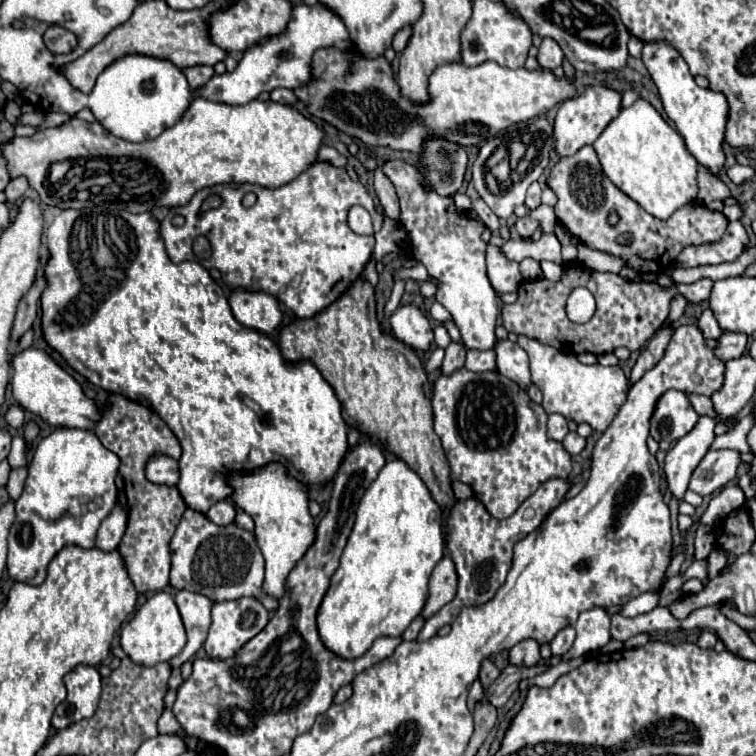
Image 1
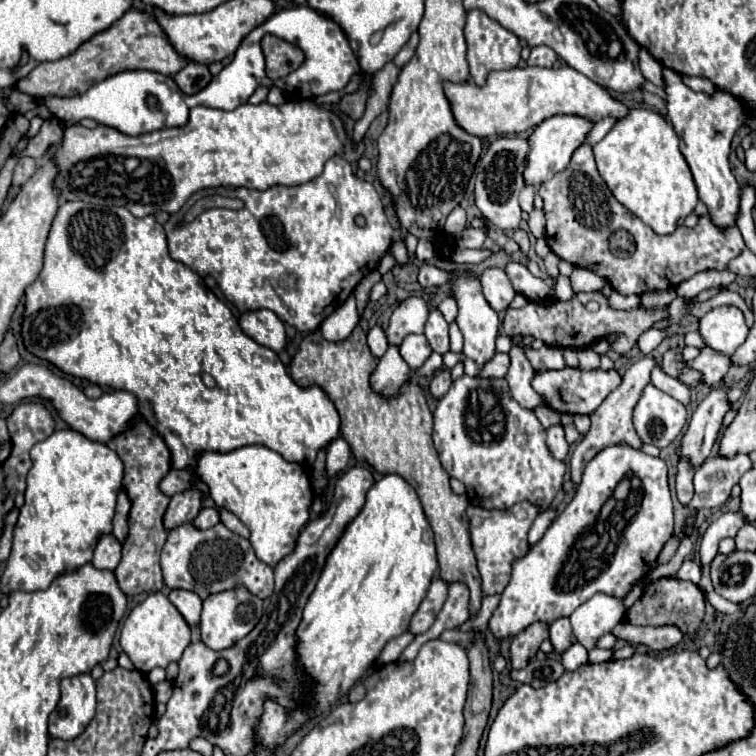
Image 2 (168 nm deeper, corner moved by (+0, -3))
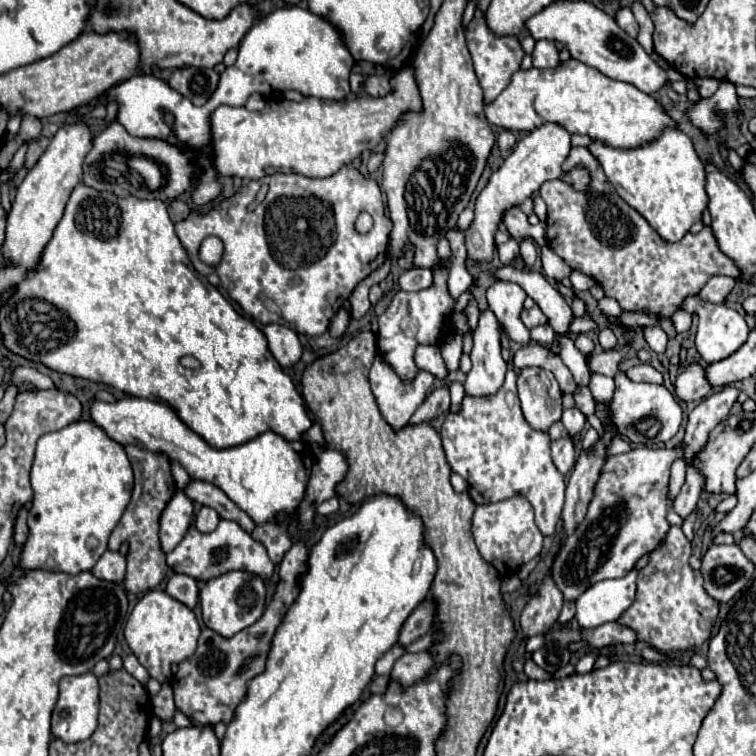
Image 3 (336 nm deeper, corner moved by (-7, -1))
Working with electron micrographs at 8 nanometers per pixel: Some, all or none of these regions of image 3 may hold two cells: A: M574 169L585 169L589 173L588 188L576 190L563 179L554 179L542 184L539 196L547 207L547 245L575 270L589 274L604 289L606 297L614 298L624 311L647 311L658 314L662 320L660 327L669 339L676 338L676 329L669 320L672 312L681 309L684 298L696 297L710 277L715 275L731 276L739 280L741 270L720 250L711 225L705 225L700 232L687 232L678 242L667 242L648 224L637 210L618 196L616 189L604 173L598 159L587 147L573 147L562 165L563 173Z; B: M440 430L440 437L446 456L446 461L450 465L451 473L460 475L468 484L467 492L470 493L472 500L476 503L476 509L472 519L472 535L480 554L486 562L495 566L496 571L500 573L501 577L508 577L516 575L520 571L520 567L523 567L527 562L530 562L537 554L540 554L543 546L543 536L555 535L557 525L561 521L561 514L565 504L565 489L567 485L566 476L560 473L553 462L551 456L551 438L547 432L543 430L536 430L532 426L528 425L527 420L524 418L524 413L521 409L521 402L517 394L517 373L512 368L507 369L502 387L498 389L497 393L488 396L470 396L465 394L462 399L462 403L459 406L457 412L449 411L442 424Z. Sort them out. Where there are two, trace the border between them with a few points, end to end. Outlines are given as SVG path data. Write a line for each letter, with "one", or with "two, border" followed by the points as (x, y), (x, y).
A: one
B: two, border (477, 505), (500, 501), (518, 494), (533, 508), (535, 525), (543, 535)

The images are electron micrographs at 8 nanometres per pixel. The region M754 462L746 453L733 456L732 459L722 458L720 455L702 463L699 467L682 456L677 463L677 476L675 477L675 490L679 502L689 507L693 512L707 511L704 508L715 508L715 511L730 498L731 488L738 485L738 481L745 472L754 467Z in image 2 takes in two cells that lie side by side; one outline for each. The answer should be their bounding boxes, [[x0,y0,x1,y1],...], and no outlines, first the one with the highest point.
[[686,453,754,512],[675,456,696,505]]

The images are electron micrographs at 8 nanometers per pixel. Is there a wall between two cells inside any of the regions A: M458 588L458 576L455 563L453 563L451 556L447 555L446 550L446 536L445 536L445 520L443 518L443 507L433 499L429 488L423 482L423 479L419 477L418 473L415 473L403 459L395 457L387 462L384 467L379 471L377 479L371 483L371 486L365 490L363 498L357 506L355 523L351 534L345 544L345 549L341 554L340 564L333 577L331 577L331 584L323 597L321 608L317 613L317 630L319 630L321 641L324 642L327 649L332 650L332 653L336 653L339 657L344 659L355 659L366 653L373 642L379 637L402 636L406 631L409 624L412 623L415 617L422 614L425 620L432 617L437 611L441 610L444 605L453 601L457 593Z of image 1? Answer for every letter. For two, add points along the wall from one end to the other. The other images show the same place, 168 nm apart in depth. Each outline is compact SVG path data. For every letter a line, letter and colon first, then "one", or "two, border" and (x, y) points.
A: two, border (446, 555), (432, 569), (428, 579), (428, 596), (421, 609), (422, 613)

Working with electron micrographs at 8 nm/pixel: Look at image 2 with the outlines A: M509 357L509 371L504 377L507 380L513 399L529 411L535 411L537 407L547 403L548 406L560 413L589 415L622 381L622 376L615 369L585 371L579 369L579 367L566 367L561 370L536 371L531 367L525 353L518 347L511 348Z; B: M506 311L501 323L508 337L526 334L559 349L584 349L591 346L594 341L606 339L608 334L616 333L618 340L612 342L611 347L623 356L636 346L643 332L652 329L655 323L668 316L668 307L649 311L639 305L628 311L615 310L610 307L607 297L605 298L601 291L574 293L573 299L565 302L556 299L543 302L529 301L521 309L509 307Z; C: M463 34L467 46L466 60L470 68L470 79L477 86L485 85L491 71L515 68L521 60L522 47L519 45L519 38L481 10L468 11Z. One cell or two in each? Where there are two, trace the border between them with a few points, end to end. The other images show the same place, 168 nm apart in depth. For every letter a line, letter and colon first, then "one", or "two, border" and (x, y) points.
A: two, border (536, 371), (532, 377), (531, 385), (545, 402)
B: one
C: one

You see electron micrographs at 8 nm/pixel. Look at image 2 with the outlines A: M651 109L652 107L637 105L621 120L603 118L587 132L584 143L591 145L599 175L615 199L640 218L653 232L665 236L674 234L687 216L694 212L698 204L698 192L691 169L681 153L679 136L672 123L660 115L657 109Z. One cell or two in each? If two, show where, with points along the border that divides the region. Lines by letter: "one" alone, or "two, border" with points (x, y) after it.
A: two, border (616, 121), (605, 135), (591, 146)

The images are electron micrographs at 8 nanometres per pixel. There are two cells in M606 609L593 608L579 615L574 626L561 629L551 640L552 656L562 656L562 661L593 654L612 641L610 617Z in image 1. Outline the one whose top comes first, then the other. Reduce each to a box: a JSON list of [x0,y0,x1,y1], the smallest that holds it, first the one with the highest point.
[[562,608,612,661],[550,626,576,656]]

